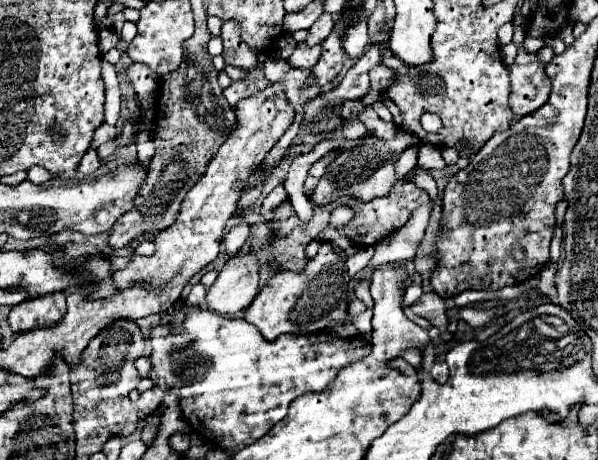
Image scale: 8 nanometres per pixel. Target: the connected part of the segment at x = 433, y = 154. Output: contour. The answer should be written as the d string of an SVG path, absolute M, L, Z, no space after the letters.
M422 141L419 149L419 165L425 169L445 169L447 163L442 158L441 149L427 141Z

